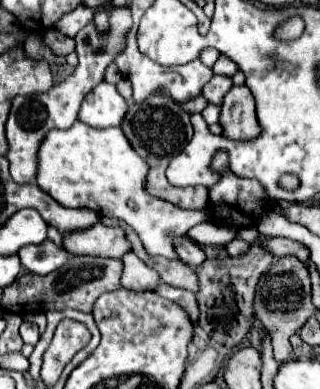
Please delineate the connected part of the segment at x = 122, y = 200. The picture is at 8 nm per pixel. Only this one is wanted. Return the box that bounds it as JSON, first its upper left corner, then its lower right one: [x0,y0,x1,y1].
[35,120,209,260]

